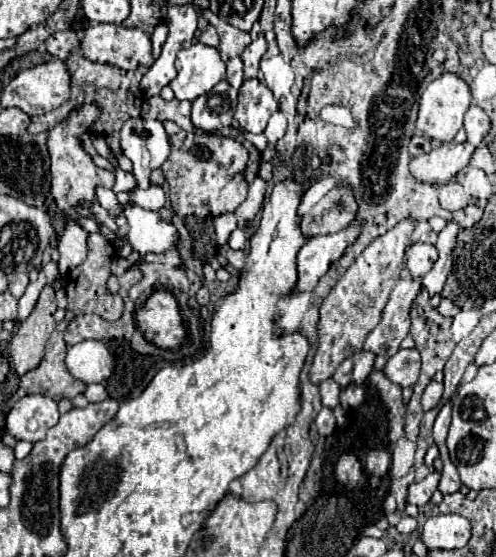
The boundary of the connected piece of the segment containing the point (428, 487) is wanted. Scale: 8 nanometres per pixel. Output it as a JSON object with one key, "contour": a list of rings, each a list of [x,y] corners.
{"contour":[[[437,471],[429,473],[423,481],[417,481],[417,483],[411,483],[409,485],[409,495],[407,495],[407,503],[411,505],[417,505],[417,507],[423,507],[425,503],[429,503],[433,491],[437,489],[439,485],[439,479],[441,475]]]}

